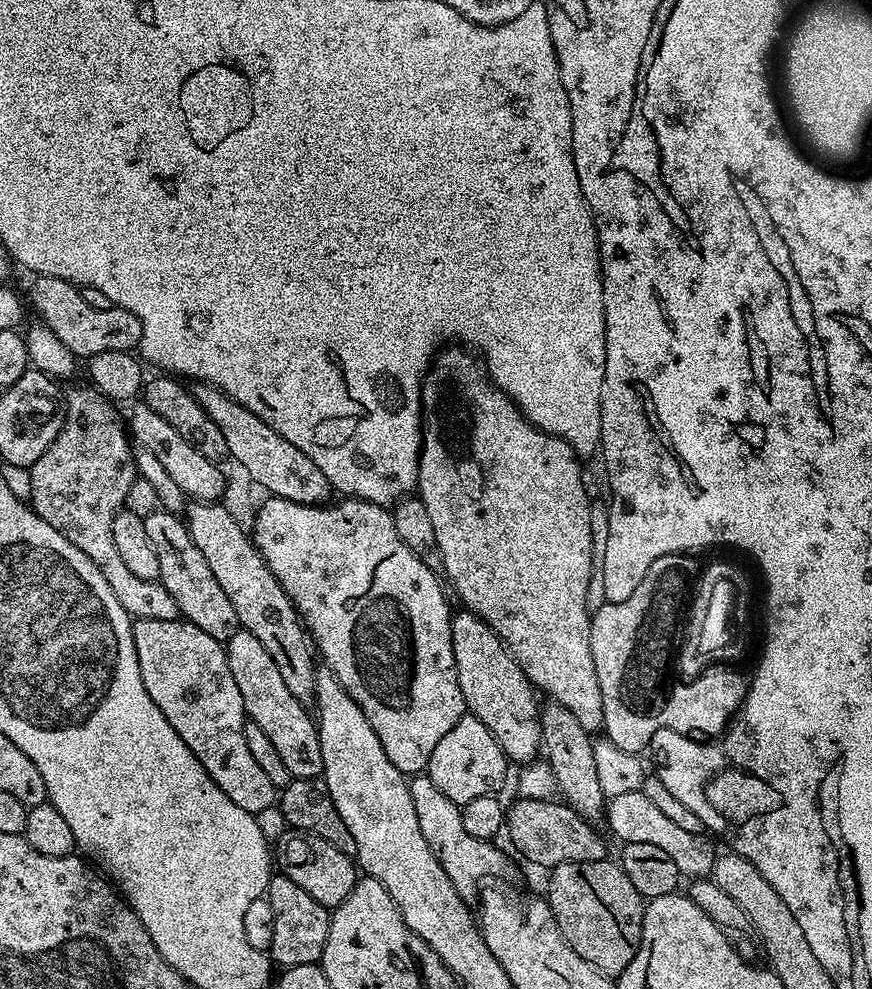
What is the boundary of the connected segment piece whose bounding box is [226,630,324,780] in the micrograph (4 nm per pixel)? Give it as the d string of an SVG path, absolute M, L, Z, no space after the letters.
M237 630L226 642L230 674L234 674L234 682L238 685L238 694L242 694L244 715L251 723L257 724L274 742L274 750L282 757L286 770L298 780L310 780L323 773L322 746L320 731L316 729L313 713L286 687L278 666L274 666L274 658L266 654L262 642L254 638L254 634Z

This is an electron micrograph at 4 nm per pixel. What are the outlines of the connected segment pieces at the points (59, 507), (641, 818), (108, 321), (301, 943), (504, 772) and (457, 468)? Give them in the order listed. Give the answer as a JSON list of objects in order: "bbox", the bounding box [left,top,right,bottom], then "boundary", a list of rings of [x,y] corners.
[{"bbox":[30,386,181,620],"boundary":[[[91,386],[72,388],[69,392],[67,389],[62,430],[58,438],[50,442],[46,454],[42,454],[42,458],[38,458],[38,462],[34,462],[31,467],[30,507],[43,520],[50,522],[58,534],[74,542],[74,546],[78,546],[78,550],[82,550],[82,554],[94,562],[94,566],[98,566],[102,578],[106,578],[110,590],[114,590],[114,598],[122,602],[122,610],[126,610],[129,616],[137,620],[178,620],[181,619],[178,602],[174,602],[170,590],[166,590],[166,586],[162,586],[159,580],[138,578],[138,574],[134,574],[122,563],[122,557],[114,547],[114,518],[123,509],[126,490],[130,490],[138,473],[133,441],[121,417],[119,420],[112,408],[115,408],[113,401],[107,400]]]},{"bbox":[604,790,718,879],"boundary":[[[642,790],[612,796],[605,805],[604,820],[607,820],[611,832],[621,843],[648,841],[661,847],[674,859],[674,864],[683,877],[705,879],[711,875],[718,855],[711,844],[713,841],[705,835],[691,834],[682,826],[675,825]]]},{"bbox":[32,276,142,358],"boundary":[[[57,276],[35,277],[36,285],[32,288],[32,304],[42,323],[58,336],[62,346],[73,352],[77,358],[87,358],[102,354],[106,350],[132,352],[139,349],[142,338],[142,322],[130,314],[130,310],[112,307],[110,310],[94,310],[94,306],[82,298],[80,288]]]},{"bbox":[267,874,329,968],"boundary":[[[279,874],[273,875],[268,882],[267,900],[268,908],[272,911],[271,959],[284,968],[319,964],[328,937],[329,909],[314,902],[314,898],[310,898],[302,886]]]},{"bbox":[426,714,510,805],"boundary":[[[465,714],[458,722],[454,722],[449,732],[434,746],[434,754],[430,754],[430,762],[426,775],[450,802],[464,805],[474,802],[474,798],[493,795],[504,784],[508,776],[510,761],[498,746],[494,734],[486,730],[484,723],[477,716]]]},{"bbox":[416,346,604,734],"boundary":[[[448,346],[431,361],[428,371],[424,374],[422,385],[422,439],[416,488],[418,499],[422,502],[422,506],[426,506],[430,522],[434,525],[434,535],[438,537],[438,546],[442,550],[444,563],[443,575],[452,579],[452,584],[456,587],[461,602],[464,603],[461,605],[492,627],[494,634],[504,643],[508,653],[512,655],[514,662],[518,662],[518,666],[532,685],[543,695],[545,692],[555,703],[570,710],[570,714],[574,714],[574,718],[589,734],[596,734],[603,729],[604,715],[602,714],[602,690],[598,690],[598,674],[594,674],[594,658],[590,654],[592,618],[586,606],[586,592],[590,584],[593,558],[590,530],[590,512],[593,501],[588,500],[588,492],[584,489],[584,476],[580,473],[579,463],[581,464],[581,461],[576,451],[567,442],[557,436],[546,434],[524,417],[520,412],[520,407],[488,377],[487,368],[471,351],[460,346]]]}]

